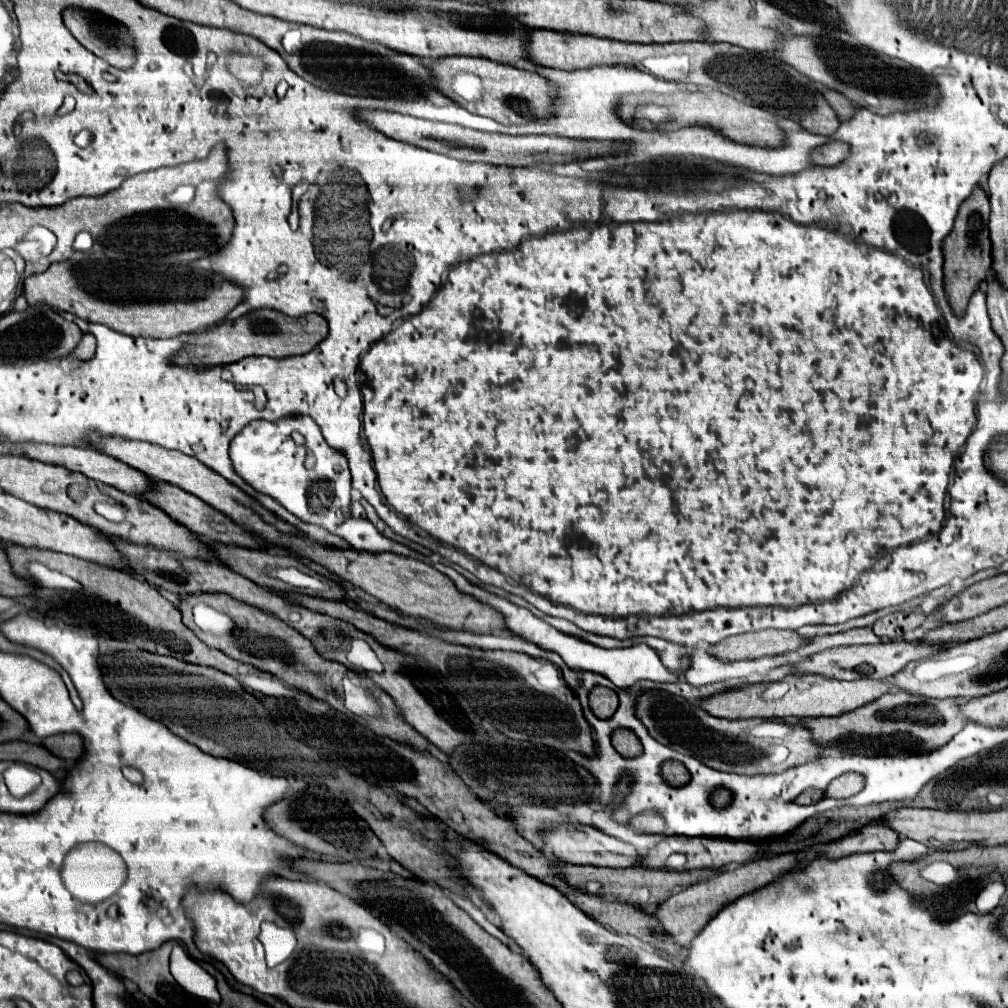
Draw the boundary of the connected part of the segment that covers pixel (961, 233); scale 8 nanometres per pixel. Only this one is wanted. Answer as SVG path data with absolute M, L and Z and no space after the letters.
M981 188L961 204L959 214L955 218L951 234L943 242L943 274L945 274L945 292L951 310L957 316L963 316L969 298L979 288L979 284L991 272L991 240L989 240L989 200Z

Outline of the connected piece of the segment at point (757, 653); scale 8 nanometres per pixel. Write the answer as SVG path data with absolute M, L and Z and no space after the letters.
M759 630L759 632L731 636L711 646L709 654L721 662L757 660L763 656L775 656L789 650L797 650L799 644L807 644L807 642L809 640L801 638L797 632L791 630Z

